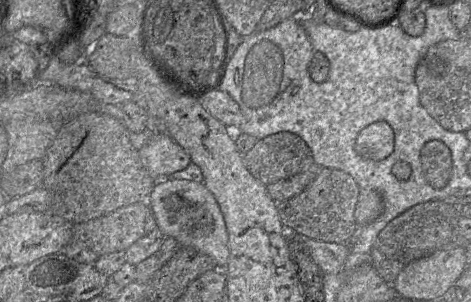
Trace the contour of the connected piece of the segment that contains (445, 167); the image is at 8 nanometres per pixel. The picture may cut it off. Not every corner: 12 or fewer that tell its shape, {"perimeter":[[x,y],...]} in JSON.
{"perimeter":[[442,141],[421,149],[423,174],[432,186],[450,180],[453,159]]}

